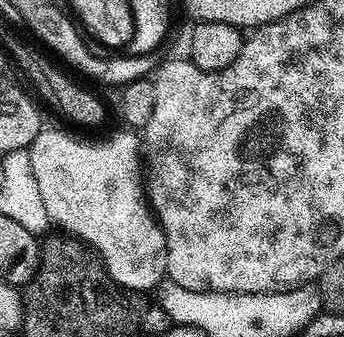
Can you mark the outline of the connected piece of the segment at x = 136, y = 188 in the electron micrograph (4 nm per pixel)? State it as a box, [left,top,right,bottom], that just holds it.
[28,128,168,291]

